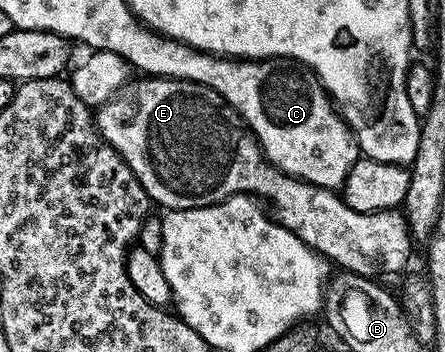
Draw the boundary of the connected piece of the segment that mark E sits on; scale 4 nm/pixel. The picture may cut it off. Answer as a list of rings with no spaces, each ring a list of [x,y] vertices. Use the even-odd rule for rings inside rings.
[[[141,77],[136,81],[130,82],[128,86],[117,92],[113,98],[108,99],[101,107],[96,108],[95,122],[101,136],[113,146],[119,153],[119,157],[123,157],[123,161],[131,169],[131,173],[135,173],[135,177],[139,181],[139,185],[143,185],[143,189],[149,195],[150,200],[154,204],[157,203],[164,209],[169,211],[182,211],[183,209],[195,209],[196,207],[206,207],[207,205],[215,205],[222,203],[224,199],[230,199],[232,195],[251,195],[258,200],[264,201],[271,208],[271,214],[278,223],[283,224],[291,233],[295,233],[295,237],[300,239],[312,247],[318,255],[324,255],[330,264],[336,265],[341,259],[341,250],[349,251],[349,263],[351,271],[356,275],[364,275],[366,277],[381,277],[377,275],[393,275],[396,271],[401,271],[409,263],[409,243],[411,244],[411,236],[409,233],[409,224],[400,210],[391,211],[372,211],[371,213],[359,213],[355,209],[351,209],[344,203],[342,196],[337,191],[328,191],[322,187],[316,187],[310,183],[305,183],[301,179],[293,179],[287,173],[283,173],[279,168],[274,167],[261,151],[261,147],[257,144],[257,140],[253,138],[252,131],[241,122],[241,116],[237,114],[235,108],[223,97],[219,97],[219,93],[215,93],[215,89],[211,89],[207,85],[199,85],[191,81],[183,81],[182,79],[158,79],[156,77]]]

